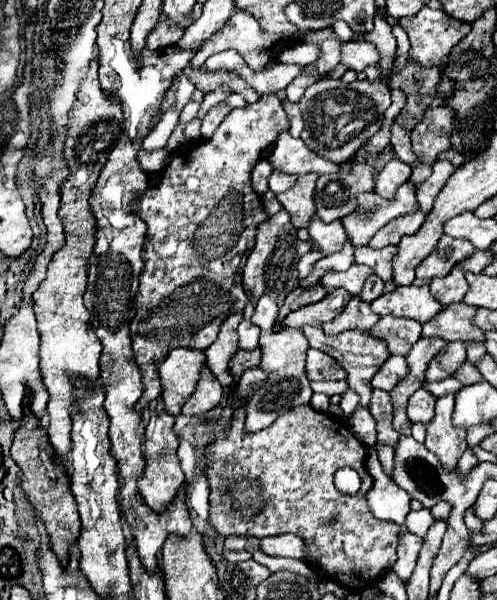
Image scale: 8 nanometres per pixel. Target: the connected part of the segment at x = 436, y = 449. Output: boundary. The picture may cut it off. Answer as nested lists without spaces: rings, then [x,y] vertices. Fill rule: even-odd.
[[[454,394],[440,396],[436,402],[436,416],[428,424],[428,436],[424,442],[424,446],[432,454],[436,454],[442,468],[448,468],[450,472],[456,470],[462,452],[468,448],[466,430],[456,428],[452,424],[452,412],[454,412]]]

